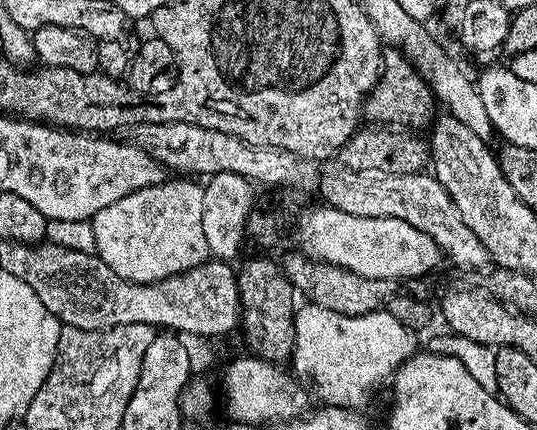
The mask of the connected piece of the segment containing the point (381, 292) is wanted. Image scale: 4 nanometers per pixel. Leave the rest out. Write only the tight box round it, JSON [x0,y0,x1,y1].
[282,253,398,315]

